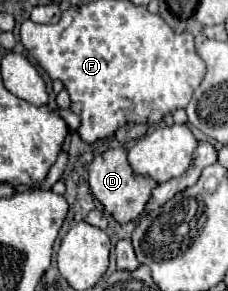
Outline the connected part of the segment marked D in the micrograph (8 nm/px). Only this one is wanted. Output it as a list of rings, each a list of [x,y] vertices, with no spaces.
[[[110,148],[98,156],[94,156],[92,164],[88,166],[88,184],[94,194],[94,198],[104,206],[106,212],[112,214],[112,218],[118,224],[128,224],[138,220],[148,200],[152,198],[152,190],[158,186],[150,176],[136,176],[132,166],[128,164],[128,150],[126,148]]]

